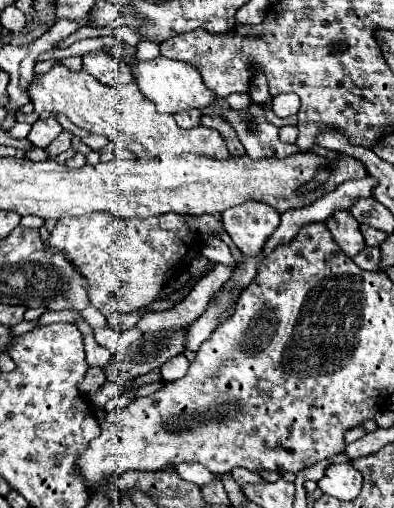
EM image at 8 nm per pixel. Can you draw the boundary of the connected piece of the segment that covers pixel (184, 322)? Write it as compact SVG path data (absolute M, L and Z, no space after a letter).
M217 264L207 276L203 276L195 284L191 294L183 302L179 302L177 306L173 306L167 312L143 314L143 318L137 322L137 326L141 328L141 332L159 332L159 330L177 332L177 330L187 328L193 320L197 320L203 314L203 308L207 308L211 294L215 294L231 278L233 270L235 270L233 266Z

